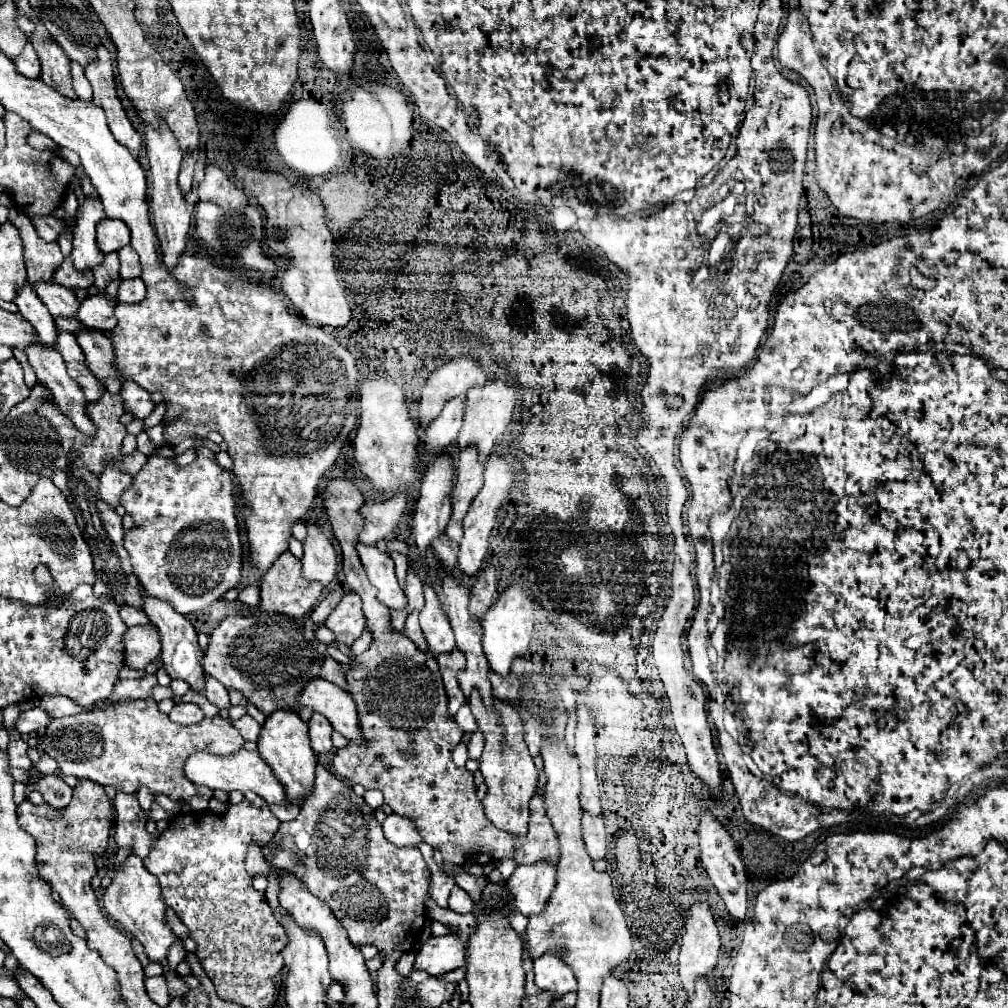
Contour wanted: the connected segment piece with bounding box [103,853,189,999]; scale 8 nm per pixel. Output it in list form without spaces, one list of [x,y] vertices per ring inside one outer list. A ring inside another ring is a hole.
[[[135,853],[127,855],[127,859],[117,867],[115,875],[113,875],[113,883],[105,889],[103,893],[103,909],[109,913],[111,919],[115,919],[117,923],[121,923],[125,927],[125,931],[131,933],[131,937],[135,937],[137,941],[141,941],[141,945],[145,947],[145,953],[151,961],[159,961],[163,963],[165,969],[165,979],[169,985],[169,997],[183,997],[189,989],[185,987],[185,983],[173,975],[171,971],[167,971],[167,949],[175,943],[175,935],[173,931],[167,927],[165,919],[163,919],[163,911],[165,911],[165,901],[159,899],[161,897],[161,887],[157,877],[153,877],[153,873],[149,873],[143,865],[143,859],[137,857]]]

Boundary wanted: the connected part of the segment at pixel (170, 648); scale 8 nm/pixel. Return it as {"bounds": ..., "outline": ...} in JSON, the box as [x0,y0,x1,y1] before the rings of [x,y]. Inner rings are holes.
{"bounds":[143,595,205,693],"outline":[[[145,595],[145,605],[143,605],[143,611],[145,615],[151,619],[151,623],[155,623],[155,627],[159,629],[161,633],[161,659],[163,659],[163,669],[169,673],[171,679],[183,679],[189,683],[189,687],[195,691],[195,693],[205,693],[205,673],[203,673],[203,665],[201,665],[201,659],[203,659],[203,649],[199,647],[197,643],[197,633],[191,625],[191,621],[177,613],[169,603],[161,601],[161,599],[155,599],[155,597],[149,597]]]}

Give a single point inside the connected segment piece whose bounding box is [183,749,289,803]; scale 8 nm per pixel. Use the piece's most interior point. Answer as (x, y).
(245, 770)

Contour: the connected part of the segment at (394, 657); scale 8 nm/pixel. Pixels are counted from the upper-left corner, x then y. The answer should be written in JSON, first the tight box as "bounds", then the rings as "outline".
{"bounds":[325,479,559,865],"outline":[[[335,479],[331,481],[325,489],[325,507],[333,525],[333,533],[341,545],[343,551],[343,573],[347,587],[353,589],[361,601],[363,601],[363,613],[367,617],[367,627],[373,631],[373,643],[371,647],[355,657],[351,671],[347,673],[347,693],[353,697],[357,703],[359,711],[359,721],[361,721],[361,733],[365,733],[365,745],[353,745],[353,741],[347,743],[347,747],[341,747],[335,751],[333,757],[333,767],[335,773],[345,779],[349,785],[361,783],[365,789],[379,789],[385,795],[385,803],[389,807],[405,817],[415,819],[419,833],[423,835],[423,841],[429,843],[433,849],[439,849],[443,855],[443,861],[449,865],[487,865],[495,863],[501,859],[513,859],[517,863],[535,863],[541,859],[551,859],[557,863],[559,859],[559,843],[555,837],[555,831],[551,827],[551,821],[545,813],[543,799],[541,795],[533,797],[529,803],[528,833],[525,837],[515,837],[505,831],[499,831],[485,815],[483,815],[483,805],[475,795],[475,783],[473,783],[473,773],[467,769],[455,767],[451,753],[463,739],[463,731],[459,735],[459,727],[453,721],[453,717],[447,715],[447,695],[445,687],[441,681],[441,673],[437,667],[437,661],[419,651],[411,639],[407,639],[403,633],[397,633],[391,627],[390,610],[377,601],[377,589],[369,585],[369,579],[365,577],[365,569],[361,569],[361,561],[357,557],[357,539],[363,529],[363,517],[359,513],[361,505],[365,503],[361,491],[347,479]]]}

